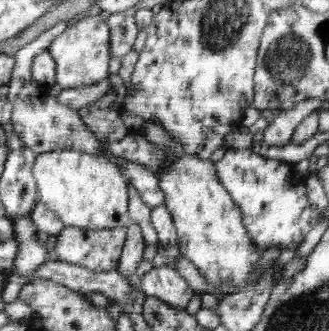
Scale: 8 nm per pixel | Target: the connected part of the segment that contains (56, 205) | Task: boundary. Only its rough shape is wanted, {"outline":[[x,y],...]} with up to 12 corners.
{"outline":[[37,154],[38,201],[64,227],[130,222],[108,157]]}

